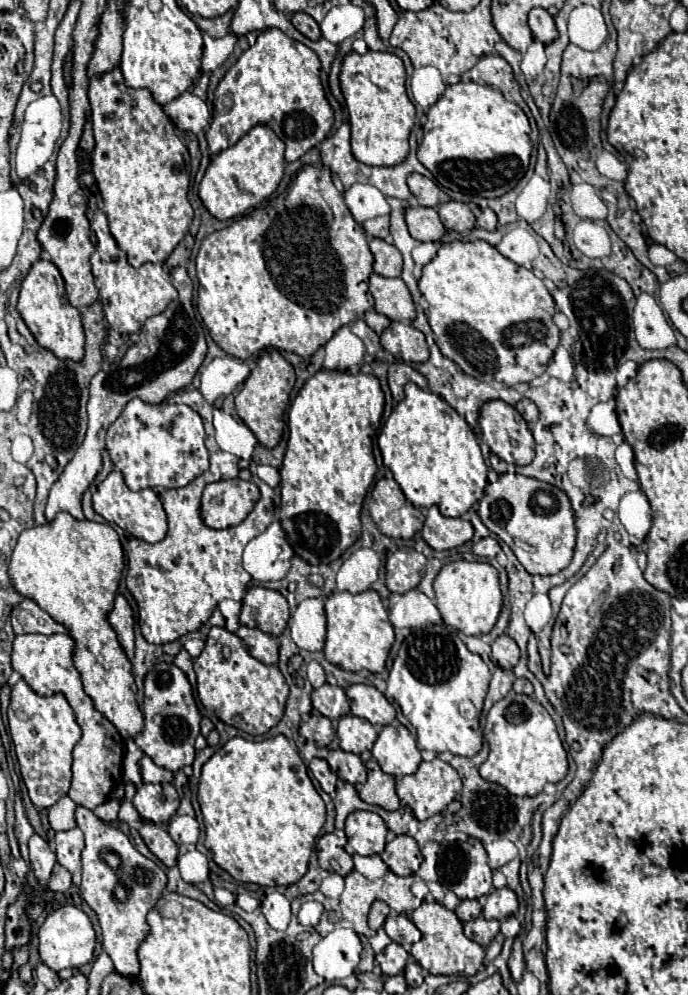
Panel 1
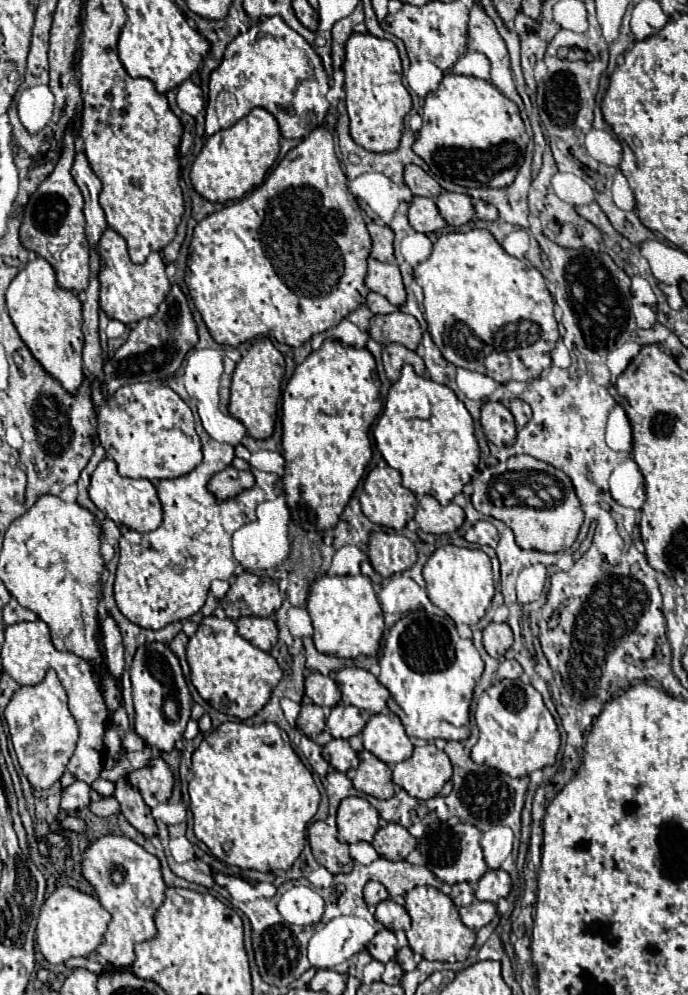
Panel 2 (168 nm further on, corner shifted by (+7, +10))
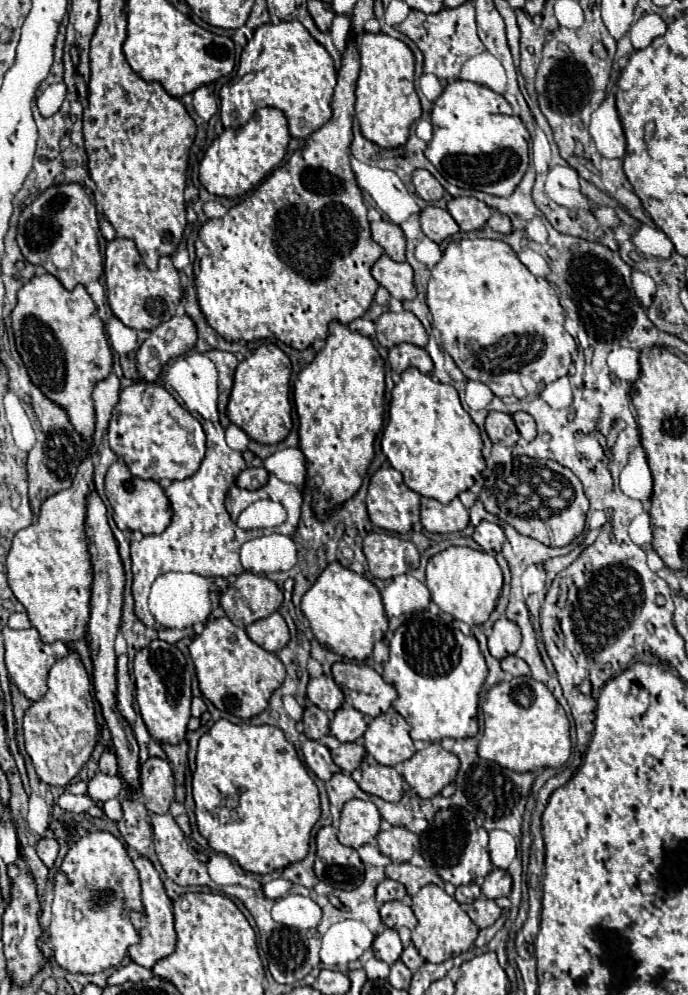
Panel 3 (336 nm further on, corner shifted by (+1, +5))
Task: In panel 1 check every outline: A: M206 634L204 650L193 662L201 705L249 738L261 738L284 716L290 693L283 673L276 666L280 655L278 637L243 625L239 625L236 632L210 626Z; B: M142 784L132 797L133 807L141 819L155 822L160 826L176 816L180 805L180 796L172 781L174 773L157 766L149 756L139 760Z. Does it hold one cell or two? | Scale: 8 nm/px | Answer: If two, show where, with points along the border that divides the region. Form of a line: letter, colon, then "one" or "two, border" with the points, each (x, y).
A: two, border (233, 633), (244, 643), (252, 655), (264, 663), (275, 665)
B: two, border (142, 783), (157, 783), (171, 783)

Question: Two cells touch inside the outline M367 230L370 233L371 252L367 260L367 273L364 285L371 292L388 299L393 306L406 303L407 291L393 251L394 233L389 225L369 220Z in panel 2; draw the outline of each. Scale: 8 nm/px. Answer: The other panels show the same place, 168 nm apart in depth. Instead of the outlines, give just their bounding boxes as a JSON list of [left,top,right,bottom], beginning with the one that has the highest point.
[[367,220,395,263],[364,257,407,307]]

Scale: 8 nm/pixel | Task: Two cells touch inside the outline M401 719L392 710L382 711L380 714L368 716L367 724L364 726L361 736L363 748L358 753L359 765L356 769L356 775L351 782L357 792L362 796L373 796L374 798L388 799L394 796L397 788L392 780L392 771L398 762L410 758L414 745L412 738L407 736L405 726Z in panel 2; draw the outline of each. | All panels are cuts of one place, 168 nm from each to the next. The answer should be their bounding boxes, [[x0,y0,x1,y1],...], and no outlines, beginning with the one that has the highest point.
[[361,710,415,769],[351,749,397,799]]

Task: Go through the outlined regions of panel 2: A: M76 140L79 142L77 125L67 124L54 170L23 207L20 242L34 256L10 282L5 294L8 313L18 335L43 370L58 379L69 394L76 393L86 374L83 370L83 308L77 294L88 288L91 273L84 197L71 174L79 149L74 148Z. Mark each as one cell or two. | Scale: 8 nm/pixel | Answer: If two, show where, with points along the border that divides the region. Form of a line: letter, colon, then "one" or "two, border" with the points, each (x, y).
A: two, border (34, 256), (43, 257), (53, 269), (56, 282), (76, 294)

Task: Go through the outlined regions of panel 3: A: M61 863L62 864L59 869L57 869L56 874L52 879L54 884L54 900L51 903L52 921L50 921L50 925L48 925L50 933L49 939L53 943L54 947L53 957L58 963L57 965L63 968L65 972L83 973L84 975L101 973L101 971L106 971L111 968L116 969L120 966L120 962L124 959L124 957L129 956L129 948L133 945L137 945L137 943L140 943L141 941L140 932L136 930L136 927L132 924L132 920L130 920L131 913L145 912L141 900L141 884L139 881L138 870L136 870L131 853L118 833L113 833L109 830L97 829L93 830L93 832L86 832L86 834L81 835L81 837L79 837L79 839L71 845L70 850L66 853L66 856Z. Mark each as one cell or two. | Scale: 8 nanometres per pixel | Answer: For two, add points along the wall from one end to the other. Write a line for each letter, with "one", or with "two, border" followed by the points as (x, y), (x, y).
A: one

